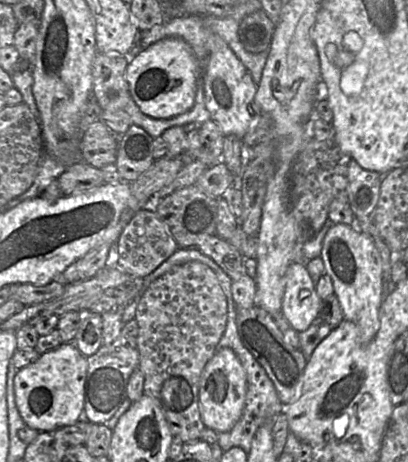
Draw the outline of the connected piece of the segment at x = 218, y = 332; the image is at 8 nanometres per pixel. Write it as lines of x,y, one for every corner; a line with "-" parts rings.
198,261
173,267
154,280
141,295
135,320
139,326
137,345
139,368
144,374
144,394
159,403
173,436
180,437
184,443
200,439
206,427
200,413
200,377
205,365
216,353
227,324
227,298
216,274

